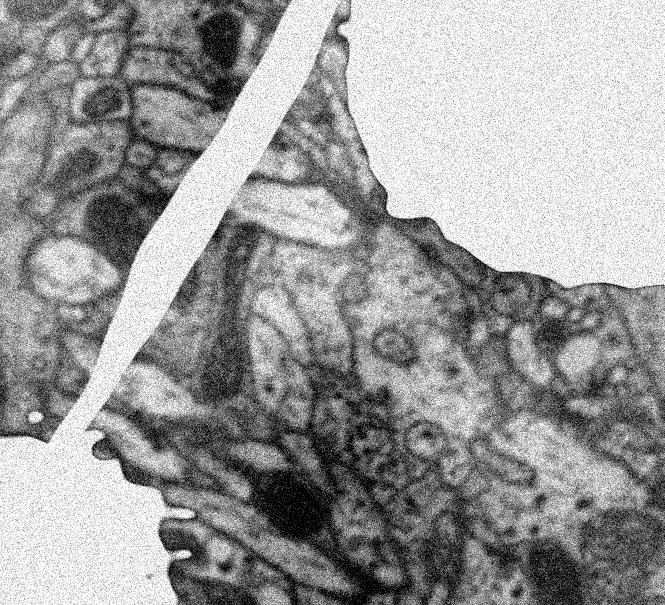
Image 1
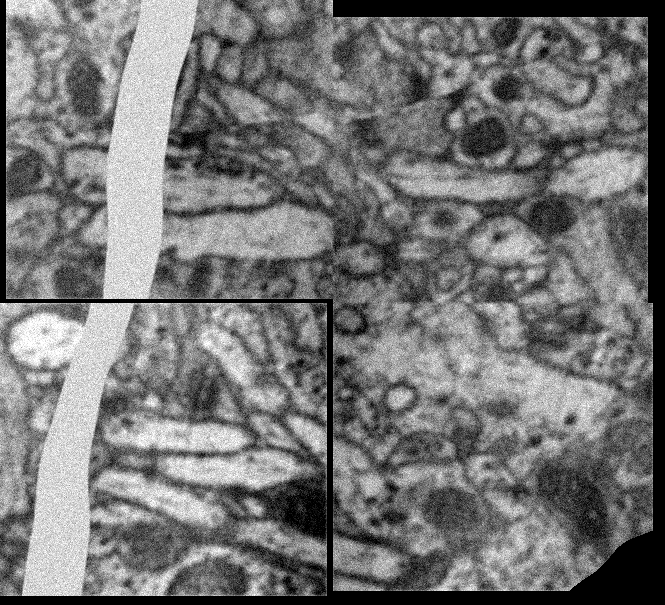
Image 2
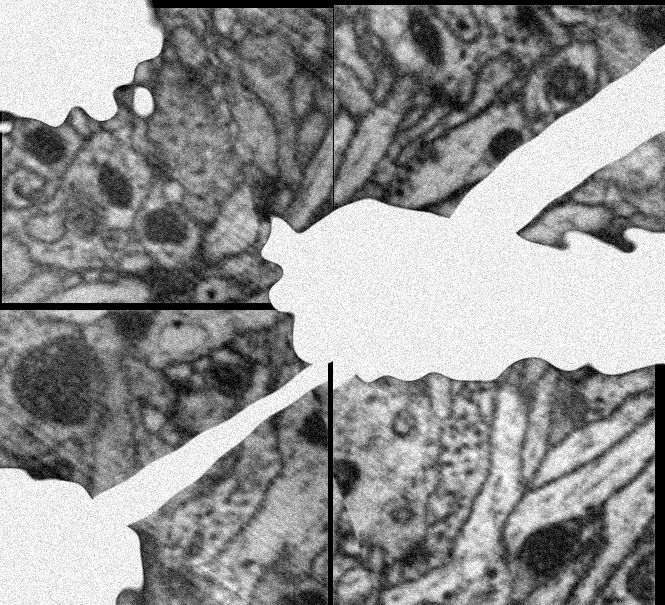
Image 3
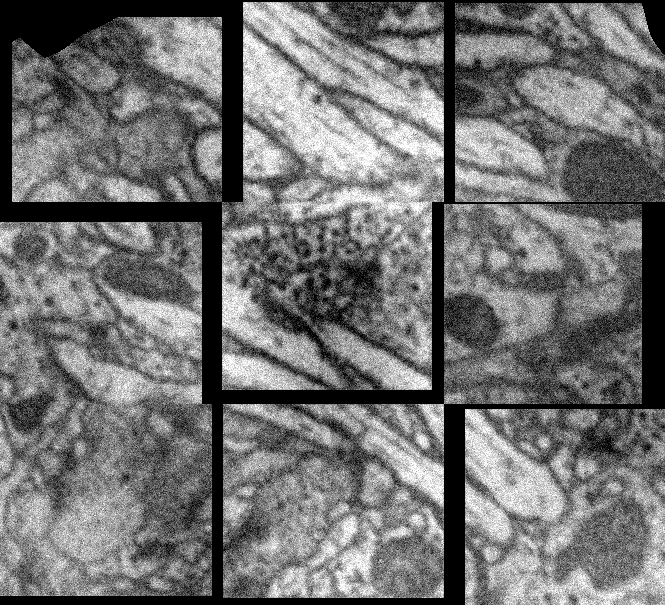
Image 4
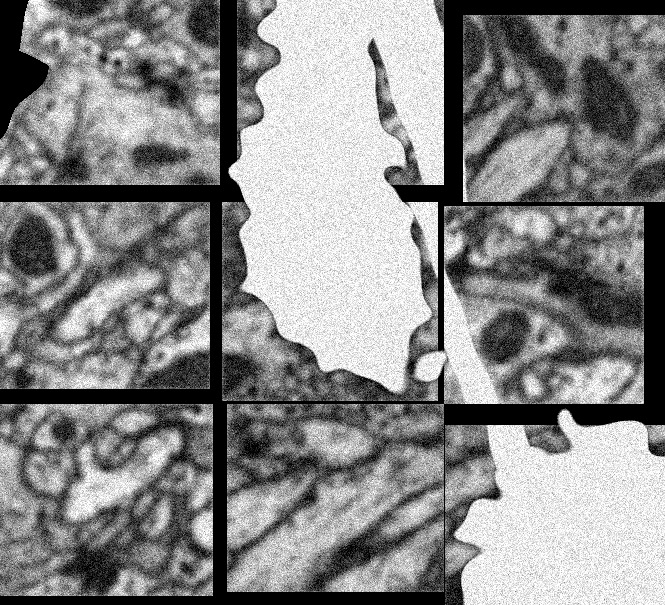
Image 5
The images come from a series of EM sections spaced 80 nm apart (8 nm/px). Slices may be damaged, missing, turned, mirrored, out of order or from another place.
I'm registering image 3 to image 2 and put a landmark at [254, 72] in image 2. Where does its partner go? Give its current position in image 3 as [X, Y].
[324, 94]

